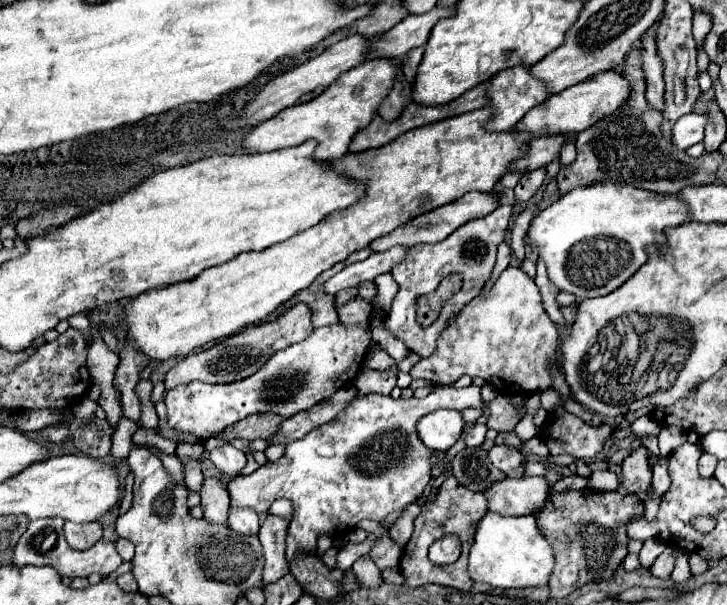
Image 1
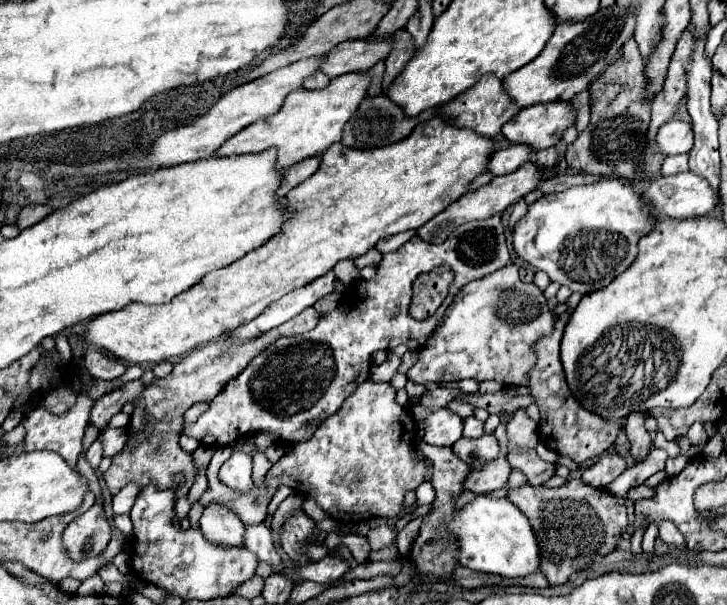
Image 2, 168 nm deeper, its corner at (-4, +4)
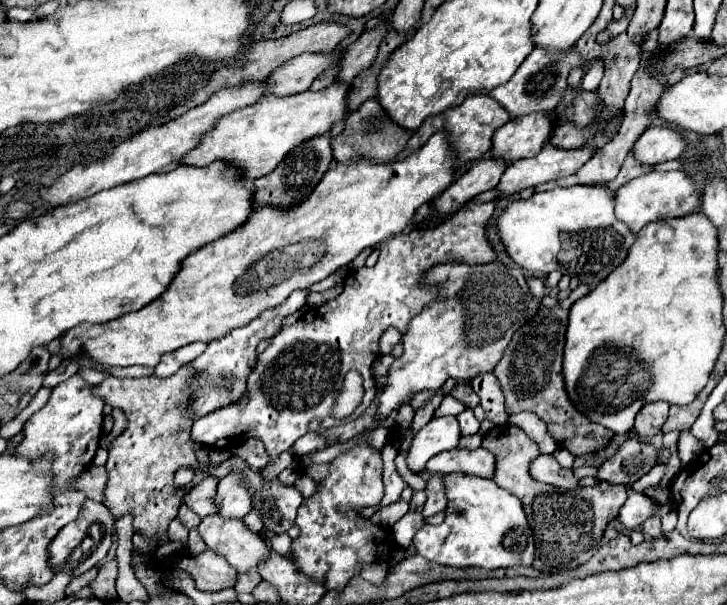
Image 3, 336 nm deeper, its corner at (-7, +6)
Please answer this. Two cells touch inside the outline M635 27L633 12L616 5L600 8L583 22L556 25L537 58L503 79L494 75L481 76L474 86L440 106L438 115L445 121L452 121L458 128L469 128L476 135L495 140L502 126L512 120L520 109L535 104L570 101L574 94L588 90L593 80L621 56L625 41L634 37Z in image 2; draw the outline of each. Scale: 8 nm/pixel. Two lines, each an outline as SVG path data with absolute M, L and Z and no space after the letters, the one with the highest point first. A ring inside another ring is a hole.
M616 5L611 8L600 8L594 16L590 16L589 19L583 20L583 22L556 25L552 36L544 45L539 56L502 79L505 92L508 92L512 103L518 109L534 106L535 104L570 101L574 98L574 94L588 90L593 80L598 78L615 58L621 56L625 41L630 37L634 37L635 27L636 18L633 12L628 9L618 8Z
M484 75L474 86L467 88L444 106L440 106L438 115L445 121L452 121L452 124L458 128L469 128L476 135L495 140L501 133L502 126L519 112L520 109L512 103L508 92L505 92L502 79L494 75Z

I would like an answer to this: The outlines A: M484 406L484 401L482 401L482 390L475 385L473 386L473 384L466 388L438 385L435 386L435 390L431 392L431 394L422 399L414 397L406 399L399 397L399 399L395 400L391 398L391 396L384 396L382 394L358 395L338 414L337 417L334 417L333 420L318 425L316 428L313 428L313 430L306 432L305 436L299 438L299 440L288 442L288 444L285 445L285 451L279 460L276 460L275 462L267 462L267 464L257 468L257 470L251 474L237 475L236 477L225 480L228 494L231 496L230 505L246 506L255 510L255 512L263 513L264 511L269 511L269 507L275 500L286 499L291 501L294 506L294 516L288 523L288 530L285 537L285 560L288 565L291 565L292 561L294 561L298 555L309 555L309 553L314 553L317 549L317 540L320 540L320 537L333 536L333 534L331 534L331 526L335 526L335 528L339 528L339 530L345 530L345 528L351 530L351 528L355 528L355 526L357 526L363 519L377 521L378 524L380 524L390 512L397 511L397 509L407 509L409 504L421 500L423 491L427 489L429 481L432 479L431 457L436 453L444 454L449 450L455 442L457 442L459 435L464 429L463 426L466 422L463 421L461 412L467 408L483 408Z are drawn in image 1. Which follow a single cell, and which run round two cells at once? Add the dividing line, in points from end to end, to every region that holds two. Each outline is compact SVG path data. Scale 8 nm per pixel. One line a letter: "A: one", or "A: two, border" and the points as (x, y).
A: two, border (460, 412), (451, 408), (435, 409), (426, 413), (416, 423), (418, 437), (435, 453)

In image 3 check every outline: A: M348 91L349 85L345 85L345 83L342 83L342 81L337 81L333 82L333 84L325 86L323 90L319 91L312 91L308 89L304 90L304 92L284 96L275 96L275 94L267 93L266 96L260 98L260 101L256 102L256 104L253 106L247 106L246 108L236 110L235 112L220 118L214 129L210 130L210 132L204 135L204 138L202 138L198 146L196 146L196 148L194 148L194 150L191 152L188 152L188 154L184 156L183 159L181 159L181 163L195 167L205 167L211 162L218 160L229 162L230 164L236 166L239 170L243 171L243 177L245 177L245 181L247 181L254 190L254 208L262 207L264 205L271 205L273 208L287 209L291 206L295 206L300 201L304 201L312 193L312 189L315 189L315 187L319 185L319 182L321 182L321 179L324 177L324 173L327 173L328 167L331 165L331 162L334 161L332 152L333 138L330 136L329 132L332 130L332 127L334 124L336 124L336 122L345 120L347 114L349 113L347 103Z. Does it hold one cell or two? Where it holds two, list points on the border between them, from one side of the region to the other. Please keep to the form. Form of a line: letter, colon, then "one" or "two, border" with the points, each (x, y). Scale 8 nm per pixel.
A: two, border (328, 133), (307, 138), (294, 147), (272, 171), (258, 177), (251, 185)

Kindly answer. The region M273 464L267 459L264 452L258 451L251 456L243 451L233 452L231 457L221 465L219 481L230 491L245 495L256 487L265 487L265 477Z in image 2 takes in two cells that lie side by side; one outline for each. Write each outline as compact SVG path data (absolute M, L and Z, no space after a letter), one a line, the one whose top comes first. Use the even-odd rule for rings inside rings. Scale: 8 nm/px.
M233 452L218 473L219 481L230 488L230 491L236 491L240 495L249 493L255 487L252 479L252 456L249 453Z
M255 452L252 456L252 479L254 485L258 489L265 487L265 477L269 470L273 467L273 464L267 459L264 452Z

